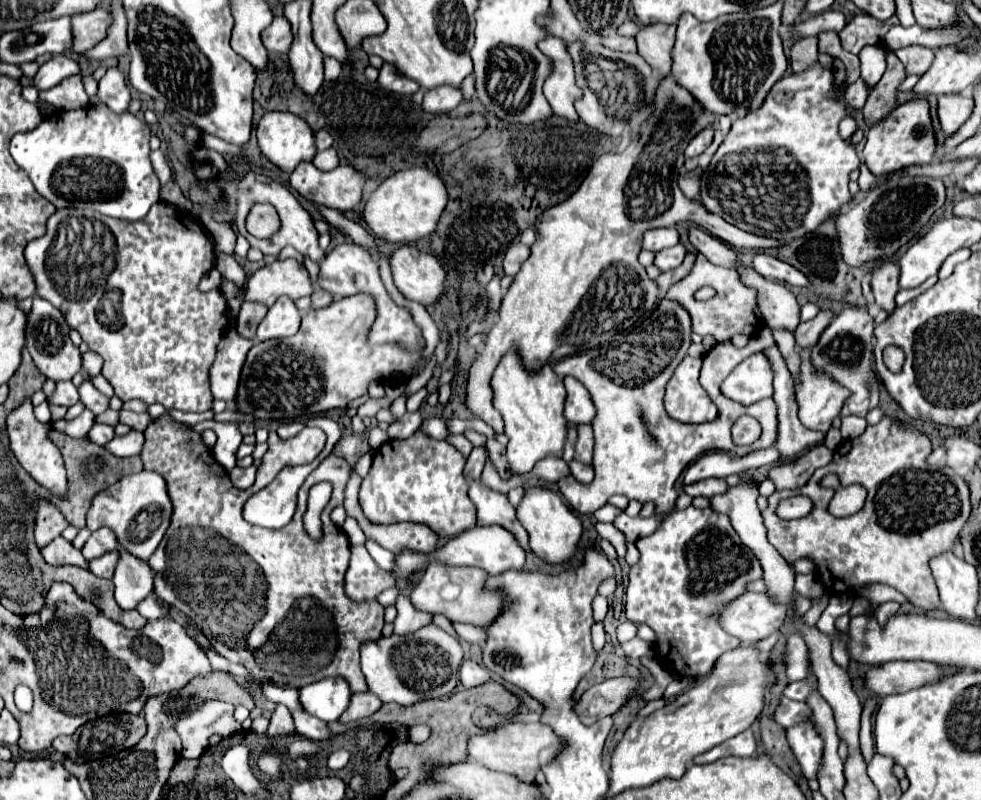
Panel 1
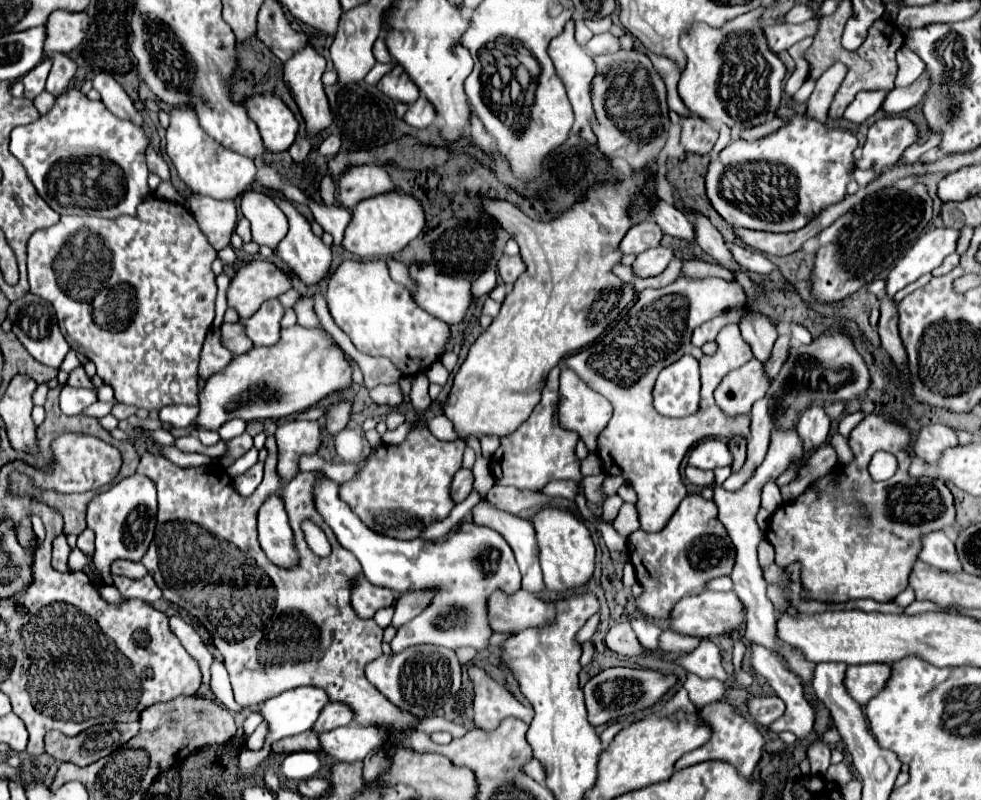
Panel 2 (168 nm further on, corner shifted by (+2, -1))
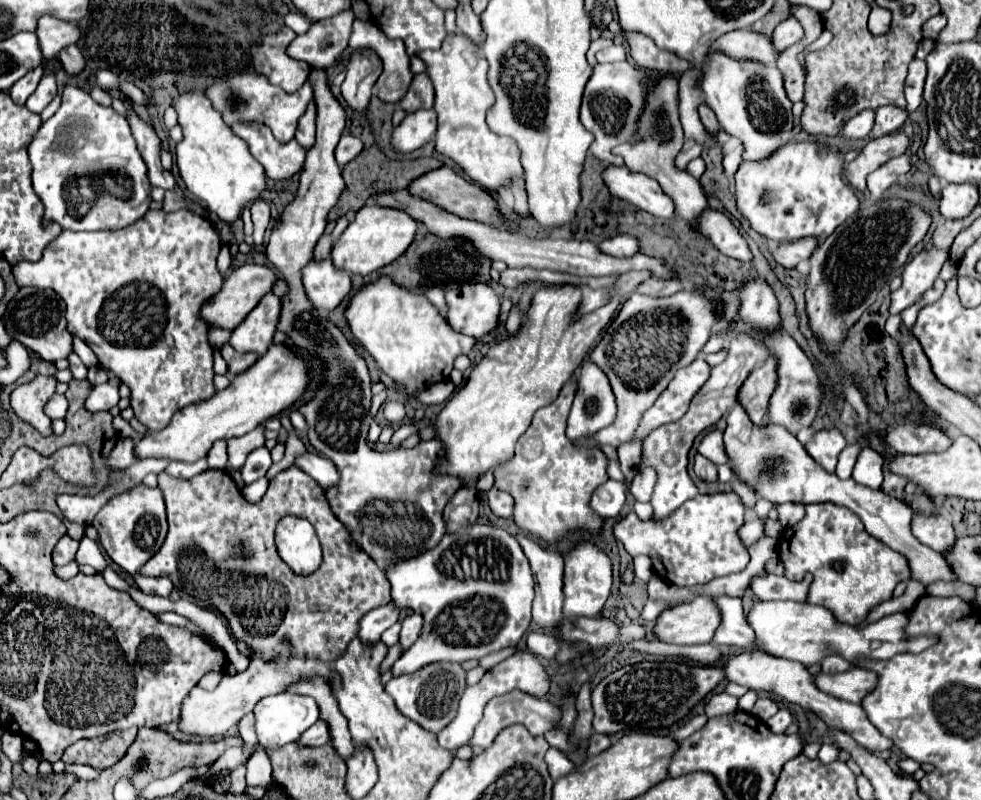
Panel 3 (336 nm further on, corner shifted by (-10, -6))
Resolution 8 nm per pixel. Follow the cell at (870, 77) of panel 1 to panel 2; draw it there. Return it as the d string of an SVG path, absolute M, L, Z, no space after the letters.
M860 91L856 95L856 99L846 107L844 111L844 119L850 121L850 123L856 123L856 125L862 125L868 117L872 117L880 105L882 105L882 99L885 99L887 95L886 91Z

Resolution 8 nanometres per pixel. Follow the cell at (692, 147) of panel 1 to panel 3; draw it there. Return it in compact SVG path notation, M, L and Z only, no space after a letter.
M702 104L698 112L700 112L700 120L702 120L706 132L710 132L712 136L718 136L718 132L720 132L720 124L718 124L714 112L710 112L710 108L708 108L706 104Z

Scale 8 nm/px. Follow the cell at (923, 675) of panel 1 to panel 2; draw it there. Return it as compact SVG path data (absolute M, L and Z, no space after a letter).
M868 663L858 667L848 667L844 675L844 687L858 705L866 705L890 677L890 665Z

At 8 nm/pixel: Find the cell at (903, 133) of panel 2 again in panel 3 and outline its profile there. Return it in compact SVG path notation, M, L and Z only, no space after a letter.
M892 132L890 136L880 136L878 140L870 140L868 146L860 152L860 156L846 166L846 178L854 190L866 190L866 176L888 160L902 156L910 148L910 138L904 132Z

